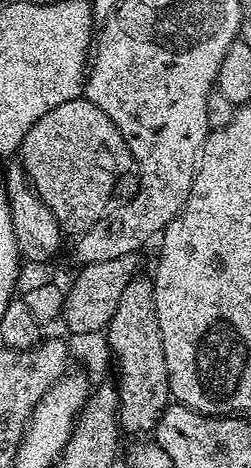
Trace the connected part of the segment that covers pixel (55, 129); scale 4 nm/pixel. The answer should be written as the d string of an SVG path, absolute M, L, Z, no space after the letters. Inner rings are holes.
M82 96L51 108L28 130L21 142L19 161L33 192L51 210L62 231L66 235L80 236L108 214L109 200L119 178L132 169L133 154L110 117L93 101Z

